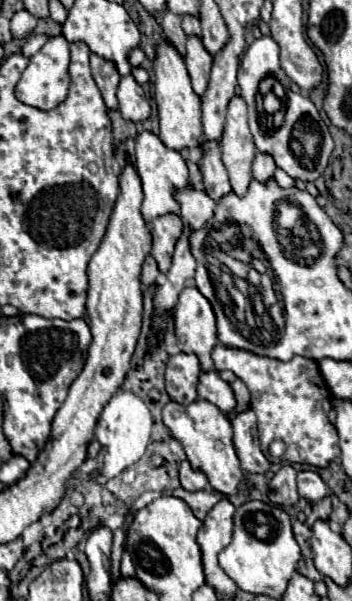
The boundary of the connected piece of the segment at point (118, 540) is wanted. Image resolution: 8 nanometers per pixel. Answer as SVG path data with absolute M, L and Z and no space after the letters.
M119 528L113 532L113 545L111 550L111 584L121 576L120 562L123 554L123 546L125 546L125 528Z

